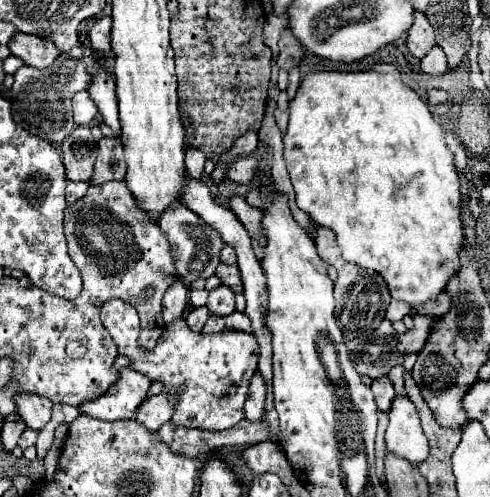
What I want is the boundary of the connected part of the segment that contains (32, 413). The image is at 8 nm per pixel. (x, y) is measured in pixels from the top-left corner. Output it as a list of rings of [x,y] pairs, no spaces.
[[[21,393],[21,395],[15,397],[15,401],[17,401],[19,413],[21,413],[23,421],[27,423],[27,427],[41,431],[49,423],[51,407],[53,407],[53,403],[49,399],[35,397],[35,395],[29,395],[29,393]]]

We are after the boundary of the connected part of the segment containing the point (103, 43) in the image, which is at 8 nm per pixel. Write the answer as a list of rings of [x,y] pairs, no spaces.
[[[105,15],[101,17],[89,31],[89,41],[91,41],[91,47],[93,49],[99,49],[99,51],[111,51],[111,39],[109,39],[109,33],[111,33],[111,17]]]

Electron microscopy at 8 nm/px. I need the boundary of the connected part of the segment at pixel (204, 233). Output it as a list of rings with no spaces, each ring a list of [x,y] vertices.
[[[179,205],[171,211],[165,211],[159,219],[159,227],[163,229],[163,233],[169,239],[173,257],[175,257],[175,265],[177,265],[177,273],[185,283],[191,283],[199,277],[209,279],[211,275],[215,275],[219,261],[219,253],[225,247],[225,241],[219,237],[219,233],[215,233],[215,229],[211,229],[199,215],[195,215],[191,209]]]

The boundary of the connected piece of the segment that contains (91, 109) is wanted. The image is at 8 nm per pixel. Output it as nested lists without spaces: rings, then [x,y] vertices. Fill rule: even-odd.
[[[81,91],[73,97],[73,119],[75,125],[89,125],[97,115],[97,105],[91,101],[87,91]]]

